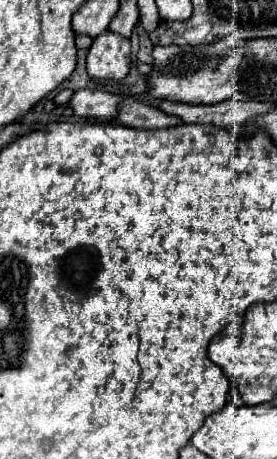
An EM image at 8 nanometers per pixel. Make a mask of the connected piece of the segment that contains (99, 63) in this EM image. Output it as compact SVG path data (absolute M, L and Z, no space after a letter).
M111 30L99 34L87 54L87 74L91 78L123 80L129 74L131 42Z

